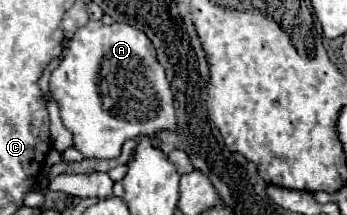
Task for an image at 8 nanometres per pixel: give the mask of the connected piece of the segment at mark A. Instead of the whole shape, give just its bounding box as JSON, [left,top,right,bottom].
[49,21,175,159]

